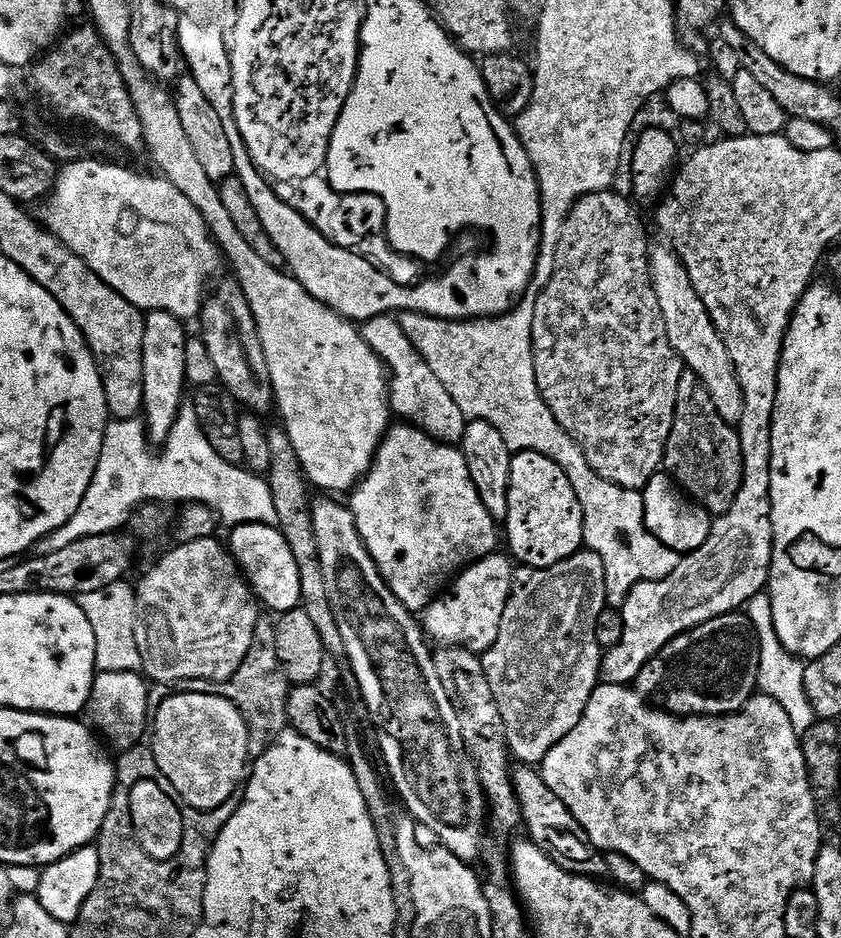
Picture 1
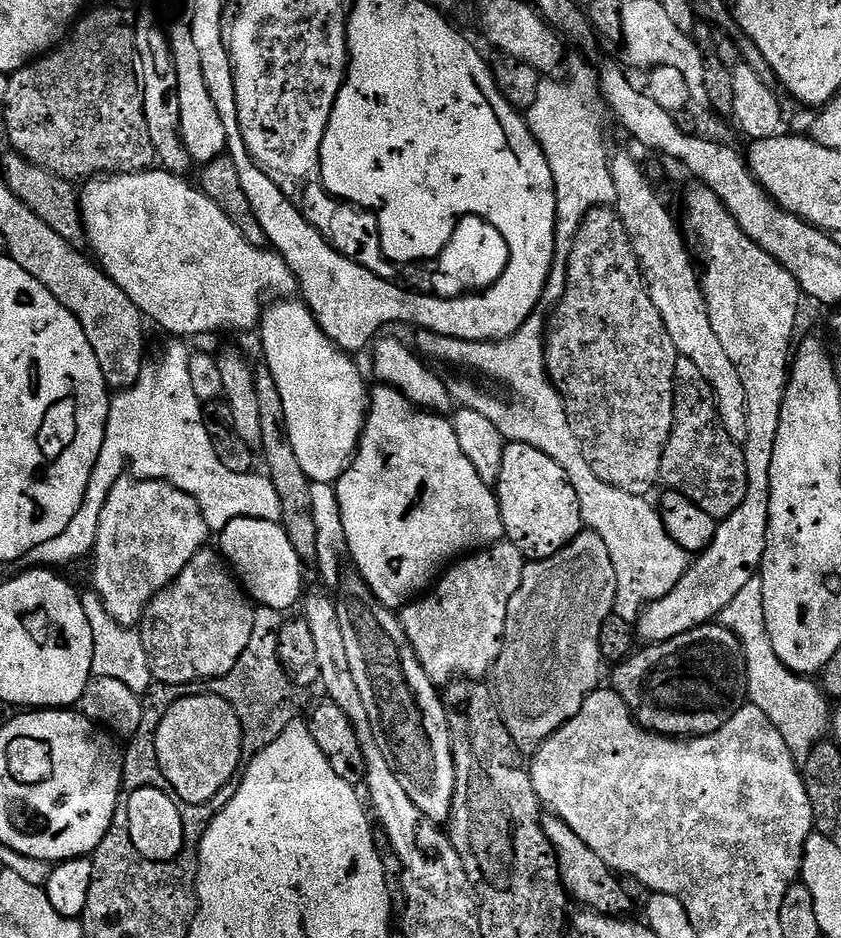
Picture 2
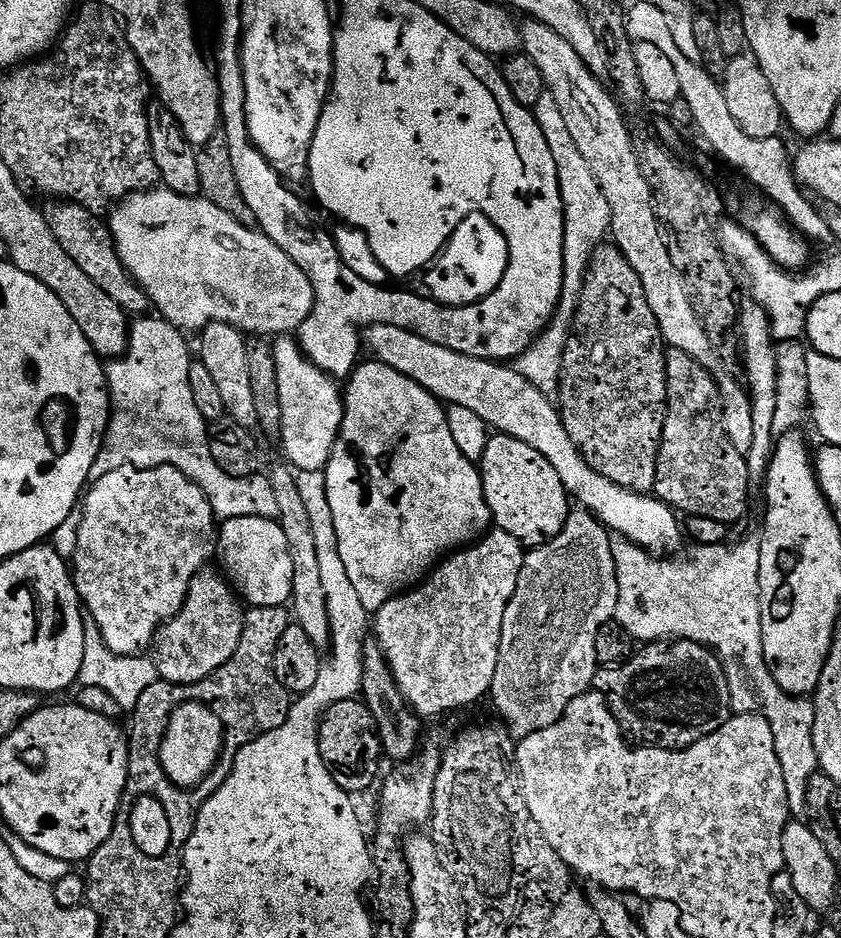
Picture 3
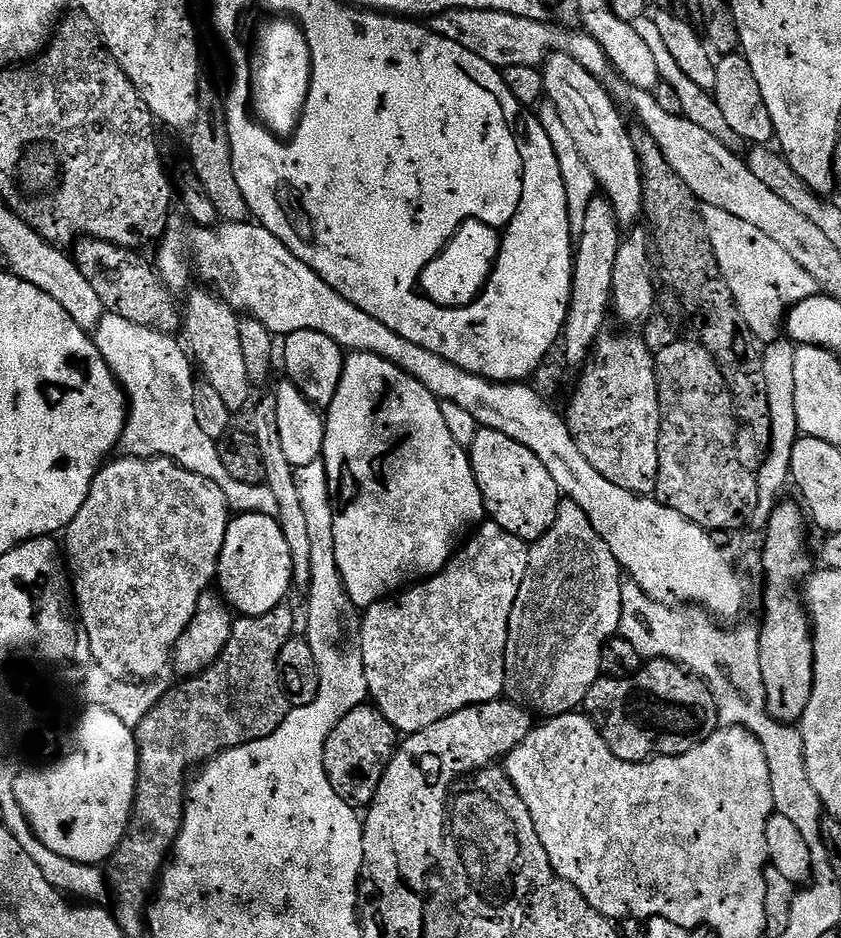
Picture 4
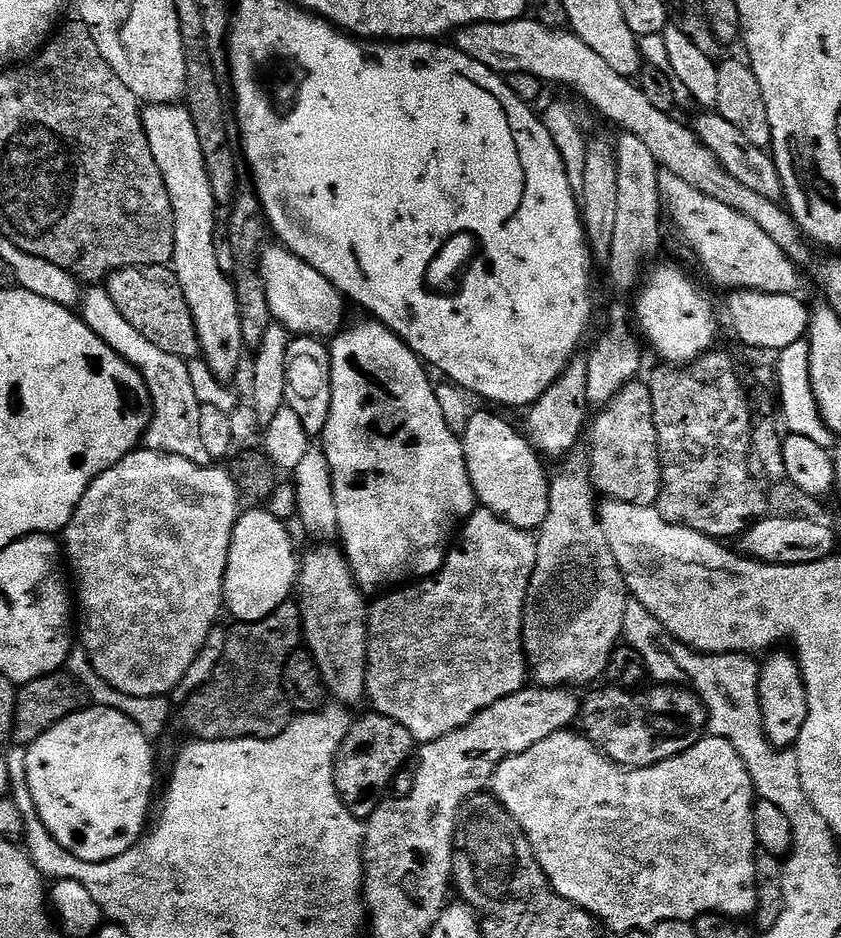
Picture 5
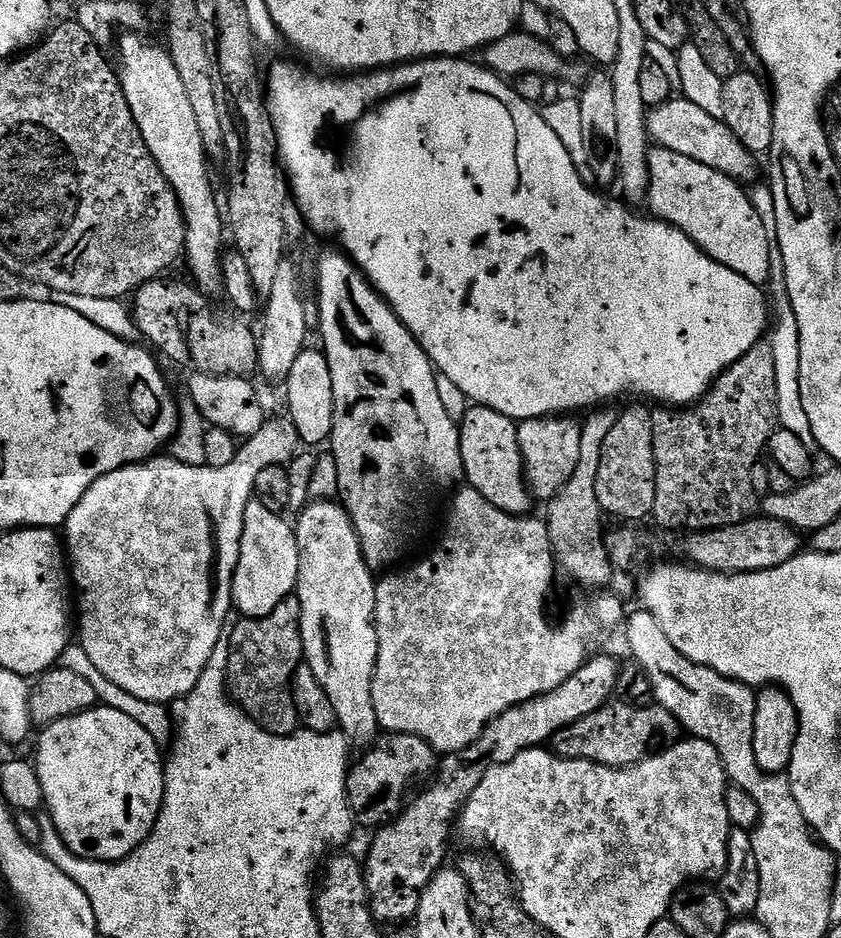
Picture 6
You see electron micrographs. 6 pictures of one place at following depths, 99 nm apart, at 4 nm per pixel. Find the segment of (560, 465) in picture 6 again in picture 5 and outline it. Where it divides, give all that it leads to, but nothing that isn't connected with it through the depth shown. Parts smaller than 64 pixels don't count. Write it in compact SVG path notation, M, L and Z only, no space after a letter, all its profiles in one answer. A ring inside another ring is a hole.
M577 354L572 357L568 369L552 383L550 390L546 390L546 394L542 394L542 398L538 398L535 404L527 409L526 435L537 452L545 457L564 456L579 440L581 443L586 432L586 425L590 420L590 412L588 416L590 401L586 394L587 382L588 357L584 354Z

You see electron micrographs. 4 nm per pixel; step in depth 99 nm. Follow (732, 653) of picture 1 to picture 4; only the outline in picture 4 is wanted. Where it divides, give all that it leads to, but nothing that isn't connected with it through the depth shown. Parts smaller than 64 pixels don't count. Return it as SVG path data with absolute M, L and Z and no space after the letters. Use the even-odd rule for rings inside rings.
M649 660L635 676L625 680L601 675L590 686L582 708L599 721L604 741L613 754L626 754L634 764L658 756L686 754L721 727L718 706L708 683L672 660Z

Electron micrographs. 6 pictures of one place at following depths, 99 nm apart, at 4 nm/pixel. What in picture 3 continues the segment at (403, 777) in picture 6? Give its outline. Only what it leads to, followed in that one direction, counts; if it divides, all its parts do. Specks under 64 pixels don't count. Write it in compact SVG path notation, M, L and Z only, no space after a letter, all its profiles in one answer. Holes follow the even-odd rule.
M340 698L328 707L320 720L318 746L326 770L330 770L334 782L338 782L343 792L364 792L376 779L381 779L380 760L384 756L384 747L380 744L380 731L376 728L374 714L363 699Z

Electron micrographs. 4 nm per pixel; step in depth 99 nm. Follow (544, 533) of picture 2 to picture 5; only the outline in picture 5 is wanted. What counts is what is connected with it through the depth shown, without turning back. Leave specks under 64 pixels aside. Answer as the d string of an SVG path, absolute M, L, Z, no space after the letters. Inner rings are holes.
M473 411L470 422L462 434L466 470L470 474L470 482L476 491L476 499L488 511L494 513L499 520L510 522L510 526L525 530L539 530L544 525L550 510L550 472L544 469L545 461L541 453L532 447L527 435L520 432L508 420L495 416L492 412Z

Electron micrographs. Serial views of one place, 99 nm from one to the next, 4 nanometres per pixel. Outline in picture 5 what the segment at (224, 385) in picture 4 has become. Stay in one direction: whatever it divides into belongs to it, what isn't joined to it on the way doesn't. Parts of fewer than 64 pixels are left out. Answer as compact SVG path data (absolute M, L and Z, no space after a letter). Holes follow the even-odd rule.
M180 102L147 105L142 115L150 154L154 154L154 162L158 162L158 170L162 170L162 178L170 194L170 206L174 210L174 254L170 265L171 270L178 278L178 286L182 286L182 294L190 306L190 312L198 330L200 356L209 364L210 370L217 378L232 382L234 381L232 379L240 372L240 359L244 356L246 345L242 338L242 318L238 318L238 294L233 277L224 273L218 264L217 251L214 246L218 205L214 198L214 186L210 186L210 174L206 170L202 142L198 142L198 129L194 126L194 118L188 107Z

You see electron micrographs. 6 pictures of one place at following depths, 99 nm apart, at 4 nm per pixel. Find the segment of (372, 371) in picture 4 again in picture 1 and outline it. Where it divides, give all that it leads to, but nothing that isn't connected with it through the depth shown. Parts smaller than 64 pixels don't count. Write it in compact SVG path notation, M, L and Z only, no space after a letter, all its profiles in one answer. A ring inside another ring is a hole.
M396 422L389 427L372 460L372 469L351 493L350 507L364 545L370 550L370 558L374 558L398 602L413 614L423 613L457 573L497 551L498 521L486 510L470 478L463 451L428 436L414 424Z

